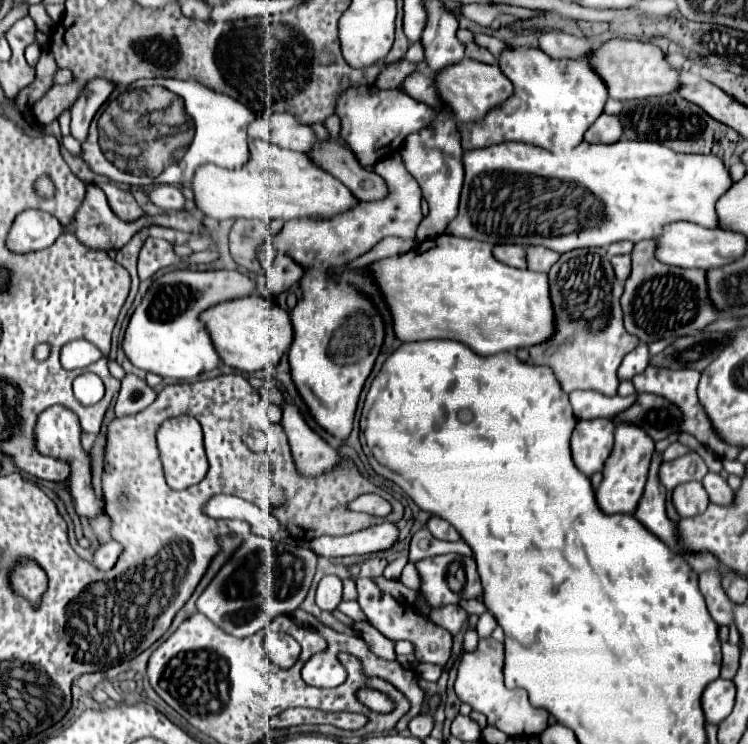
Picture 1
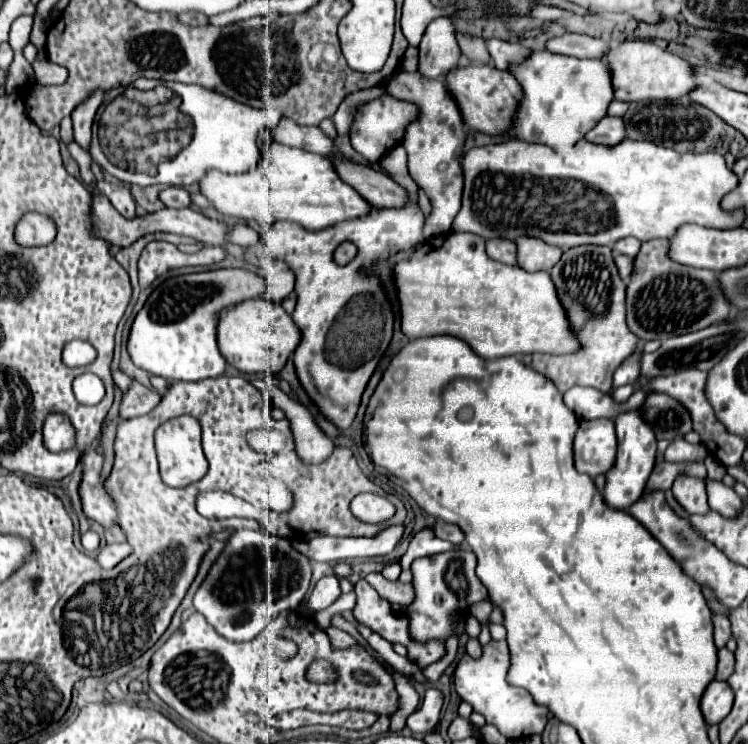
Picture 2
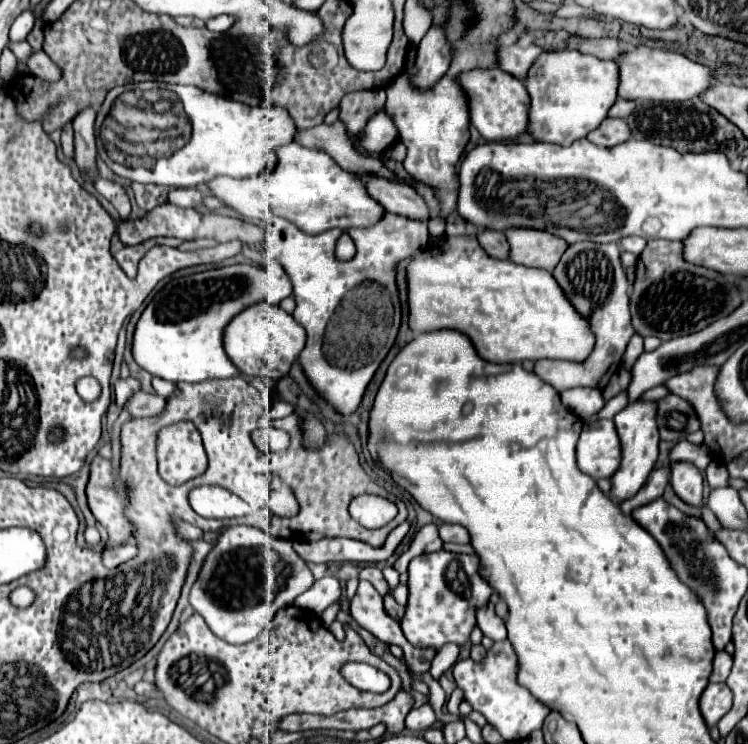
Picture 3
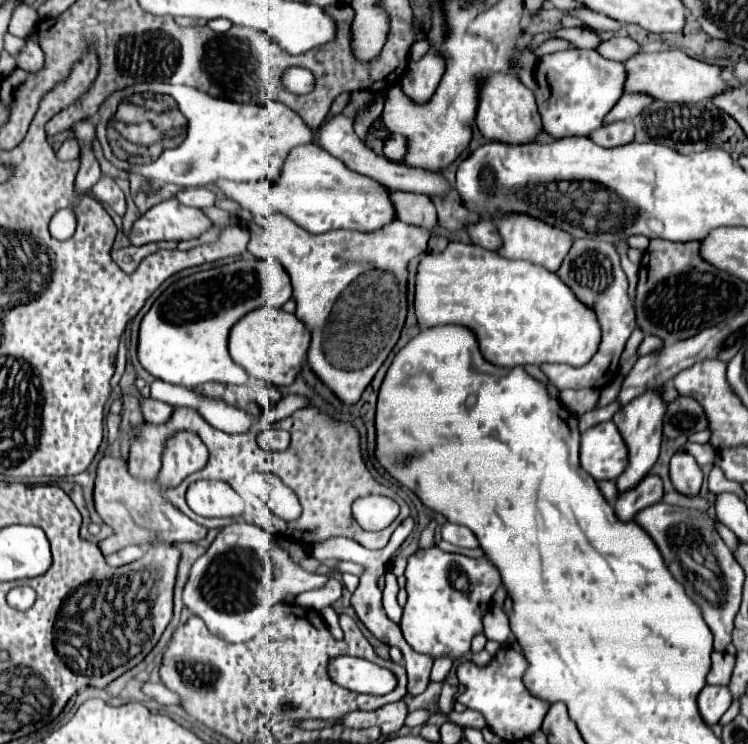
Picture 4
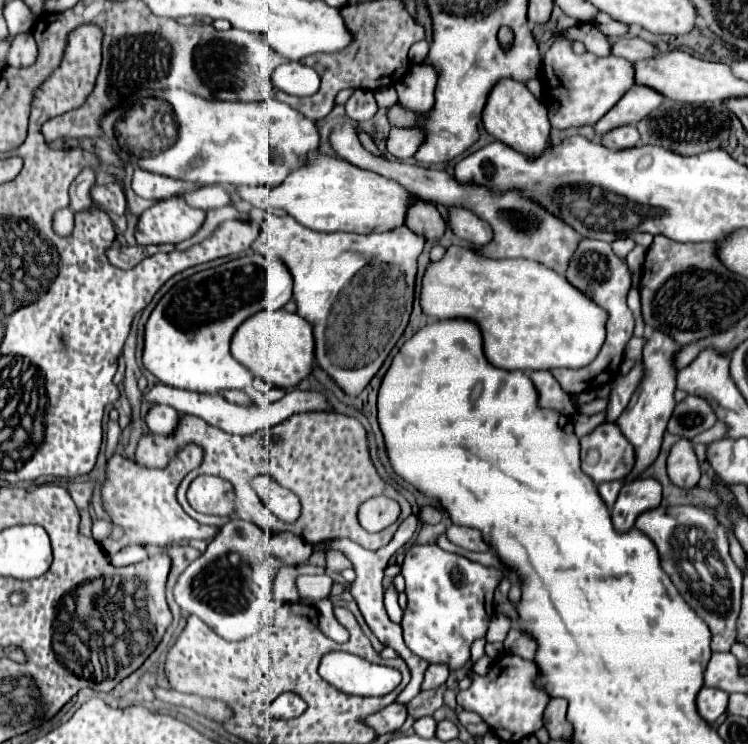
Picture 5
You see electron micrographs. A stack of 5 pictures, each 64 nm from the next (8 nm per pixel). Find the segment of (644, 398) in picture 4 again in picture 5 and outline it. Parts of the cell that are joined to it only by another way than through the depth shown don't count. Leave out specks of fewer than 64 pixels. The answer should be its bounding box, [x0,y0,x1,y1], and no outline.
[616,330,678,480]

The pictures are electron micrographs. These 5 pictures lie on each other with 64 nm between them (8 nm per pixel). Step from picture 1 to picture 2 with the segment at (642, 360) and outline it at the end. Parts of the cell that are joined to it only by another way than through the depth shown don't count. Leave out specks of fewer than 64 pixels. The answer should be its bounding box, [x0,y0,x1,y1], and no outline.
[614,352,642,388]

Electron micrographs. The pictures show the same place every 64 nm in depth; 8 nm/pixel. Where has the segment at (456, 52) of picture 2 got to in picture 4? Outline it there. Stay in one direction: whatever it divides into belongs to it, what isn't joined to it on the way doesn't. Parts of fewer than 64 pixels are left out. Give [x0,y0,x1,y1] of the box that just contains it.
[402,44,446,102]

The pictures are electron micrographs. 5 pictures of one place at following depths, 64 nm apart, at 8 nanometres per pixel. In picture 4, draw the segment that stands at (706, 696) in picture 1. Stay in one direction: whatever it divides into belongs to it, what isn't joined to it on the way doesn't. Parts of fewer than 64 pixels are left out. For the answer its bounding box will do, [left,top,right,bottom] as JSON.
[698,686,732,726]

